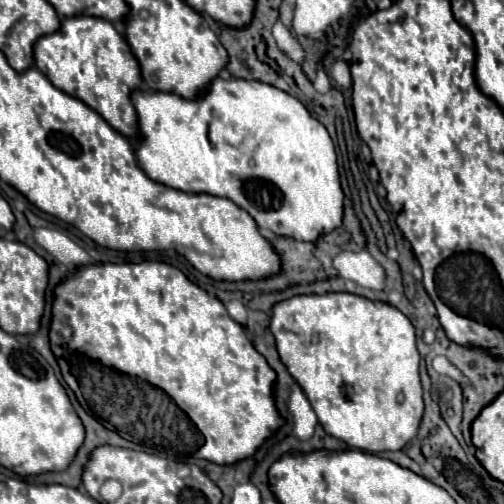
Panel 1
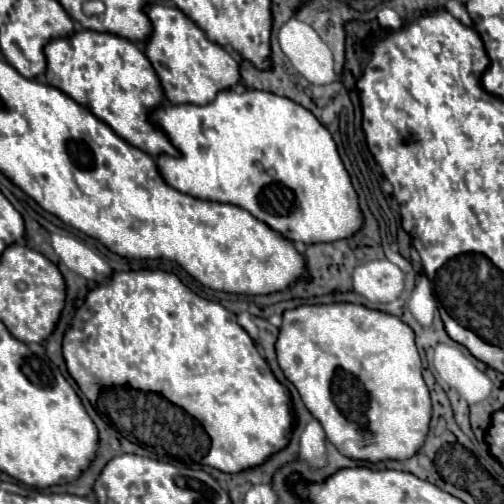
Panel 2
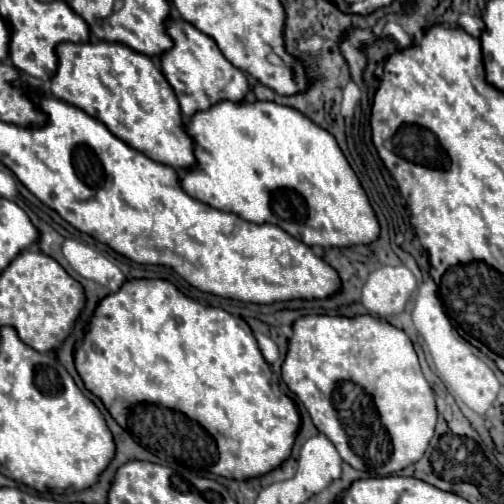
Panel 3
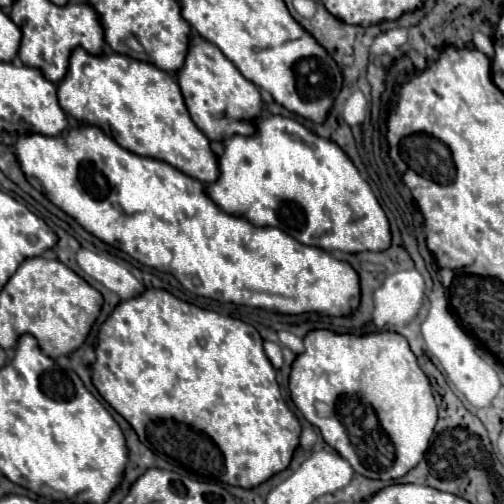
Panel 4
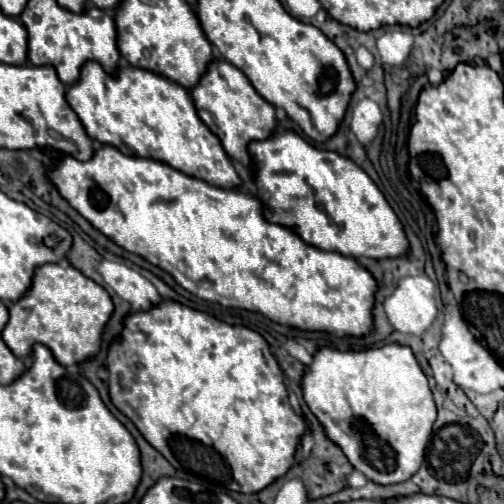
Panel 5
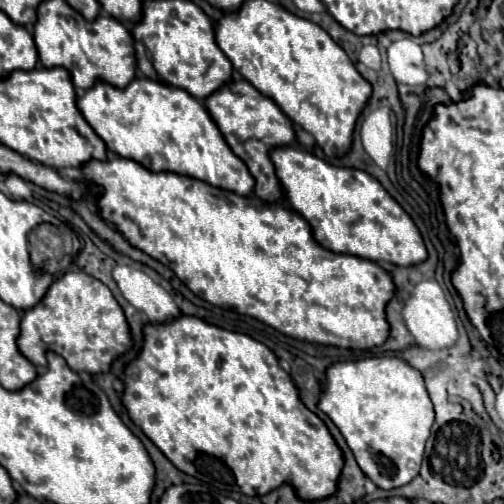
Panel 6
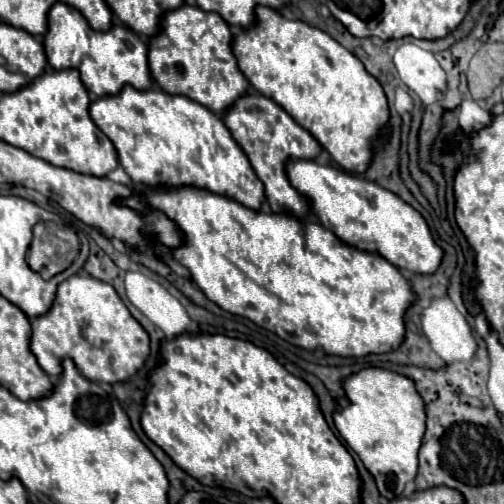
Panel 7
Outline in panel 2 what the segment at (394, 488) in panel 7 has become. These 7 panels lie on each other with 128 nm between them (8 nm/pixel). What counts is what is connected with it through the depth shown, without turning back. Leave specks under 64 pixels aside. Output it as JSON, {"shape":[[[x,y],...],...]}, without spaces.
{"shape":[[[352,302],[302,304],[282,314],[276,340],[278,364],[296,386],[310,414],[322,424],[326,438],[344,454],[358,460],[404,460],[424,442],[430,424],[430,394],[422,380],[422,362],[412,328],[398,316]]]}

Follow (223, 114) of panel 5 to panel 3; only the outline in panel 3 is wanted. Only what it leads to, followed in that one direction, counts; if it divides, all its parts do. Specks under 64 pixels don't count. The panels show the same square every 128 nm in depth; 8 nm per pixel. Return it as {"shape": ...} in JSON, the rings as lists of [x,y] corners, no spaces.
{"shape":[[[168,18],[166,34],[172,38],[174,46],[160,54],[160,66],[168,84],[174,88],[184,118],[190,118],[194,112],[206,110],[220,100],[240,102],[246,96],[250,88],[246,74],[224,58],[212,38],[182,18]]]}

